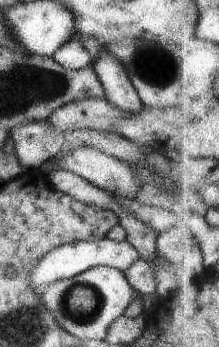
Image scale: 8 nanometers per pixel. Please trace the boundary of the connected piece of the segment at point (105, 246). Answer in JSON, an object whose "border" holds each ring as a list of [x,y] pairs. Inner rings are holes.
{"border":[[[105,236],[96,241],[69,242],[69,244],[63,244],[63,246],[57,246],[57,248],[49,250],[47,256],[43,256],[33,266],[35,270],[31,270],[31,276],[27,280],[29,280],[31,288],[38,294],[44,287],[51,286],[57,280],[73,278],[73,276],[95,266],[113,267],[121,272],[125,272],[138,259],[139,252],[127,240],[114,241]]]}

